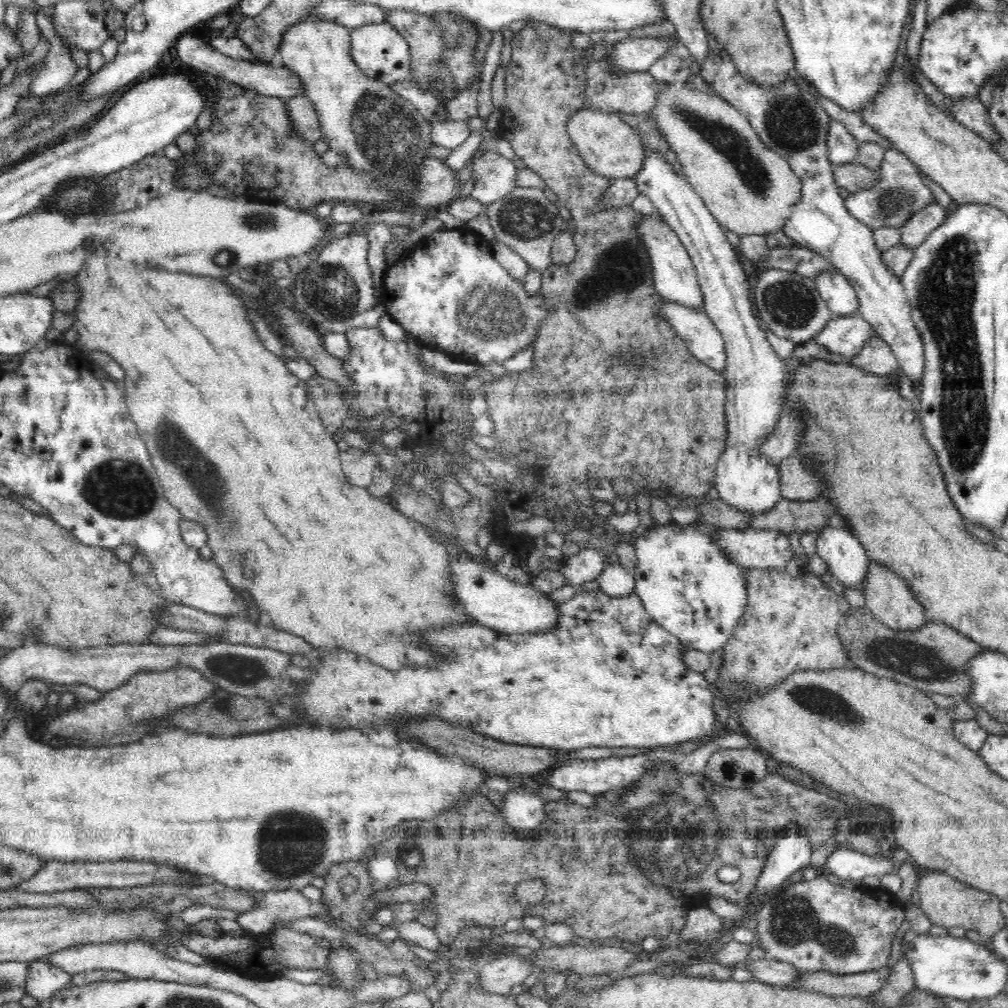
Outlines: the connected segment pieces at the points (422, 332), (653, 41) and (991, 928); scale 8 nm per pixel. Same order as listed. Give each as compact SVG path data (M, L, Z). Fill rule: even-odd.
M465 228L445 229L443 231L435 231L432 234L421 238L410 254L395 262L392 266L388 266L383 275L382 296L378 298L378 302L383 303L384 310L390 318L396 319L396 322L403 326L405 332L411 336L412 340L421 348L428 350L439 350L440 352L449 355L451 360L462 362L476 362L480 365L496 363L502 364L507 358L512 358L514 354L528 348L533 344L538 336L538 330L542 325L542 320L548 314L548 303L546 297L538 292L535 295L530 295L524 284L517 282L494 257L494 249L491 241L480 236L476 232Z
M626 38L614 46L610 54L611 68L627 74L649 71L652 64L674 46L671 38Z
M930 872L918 877L918 894L921 908L933 925L945 926L947 929L960 926L965 930L976 930L984 941L984 946L994 950L992 936L1005 927L1005 916L1000 911L1001 900L992 893L978 890L961 883L946 873Z

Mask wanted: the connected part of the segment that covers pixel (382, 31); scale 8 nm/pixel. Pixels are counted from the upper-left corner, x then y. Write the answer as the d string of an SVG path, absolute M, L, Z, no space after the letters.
M389 23L359 26L351 30L350 37L352 59L365 76L390 86L411 78L408 42Z

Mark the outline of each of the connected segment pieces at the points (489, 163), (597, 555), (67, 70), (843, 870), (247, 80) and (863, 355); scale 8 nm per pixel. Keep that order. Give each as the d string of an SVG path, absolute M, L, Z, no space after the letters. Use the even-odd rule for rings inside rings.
M493 149L474 159L472 176L477 186L472 196L481 203L490 204L504 198L516 188L518 168L513 161Z
M582 550L572 557L564 557L562 575L566 584L581 585L597 580L608 566L606 557L598 550Z
M43 10L36 12L36 21L41 36L50 43L43 70L29 86L28 94L46 96L60 92L80 71L70 57L70 50L62 45L62 37L54 30L51 18Z
M846 846L838 847L826 858L823 871L836 874L845 882L852 880L855 883L866 876L880 877L896 873L894 863L885 851L879 857L869 856Z
M192 32L185 33L176 38L173 47L176 49L180 60L188 65L191 70L225 79L230 85L245 87L246 89L255 90L264 96L280 97L281 99L303 95L303 88L305 86L300 81L300 75L287 67L253 64L248 61L230 58L216 51L209 44L206 44L204 40L194 36Z
M875 335L864 344L861 351L850 358L852 366L857 366L867 373L890 376L899 367L899 362L890 345Z

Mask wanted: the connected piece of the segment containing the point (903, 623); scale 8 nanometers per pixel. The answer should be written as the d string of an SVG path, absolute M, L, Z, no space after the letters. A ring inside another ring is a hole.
M870 561L861 591L866 597L865 606L872 615L885 626L901 632L912 632L922 628L928 621L925 618L924 607L912 596L912 589L906 585L904 578L890 569Z

